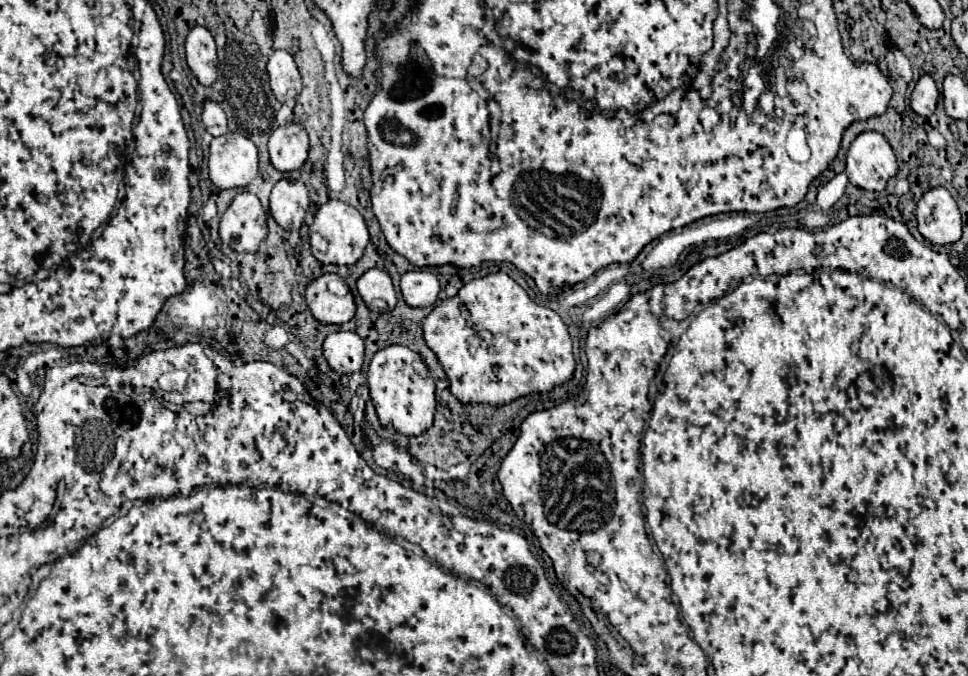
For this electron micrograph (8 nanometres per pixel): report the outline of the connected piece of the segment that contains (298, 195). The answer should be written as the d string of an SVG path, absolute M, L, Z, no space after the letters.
M280 179L270 193L270 215L286 231L300 229L308 205L308 189L300 179Z

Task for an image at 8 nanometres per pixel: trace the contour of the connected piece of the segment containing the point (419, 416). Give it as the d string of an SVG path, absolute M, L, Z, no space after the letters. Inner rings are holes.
M388 345L380 349L370 361L368 387L382 425L392 425L404 435L420 435L432 427L436 413L436 385L426 363L412 349L404 345Z

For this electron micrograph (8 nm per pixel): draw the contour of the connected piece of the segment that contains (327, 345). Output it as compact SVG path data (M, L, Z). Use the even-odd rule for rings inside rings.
M338 331L324 339L324 357L338 373L360 371L364 363L364 339L356 331Z

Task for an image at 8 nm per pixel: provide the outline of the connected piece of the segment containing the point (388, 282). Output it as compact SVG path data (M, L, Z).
M370 269L358 279L358 293L372 311L392 311L398 303L392 279L384 269Z

